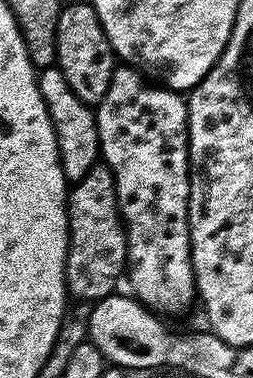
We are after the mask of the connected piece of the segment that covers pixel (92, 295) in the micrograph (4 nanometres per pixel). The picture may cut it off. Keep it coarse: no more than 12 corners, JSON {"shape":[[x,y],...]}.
{"shape":[[99,161],[69,188],[66,290],[115,294],[126,266],[116,181]]}

